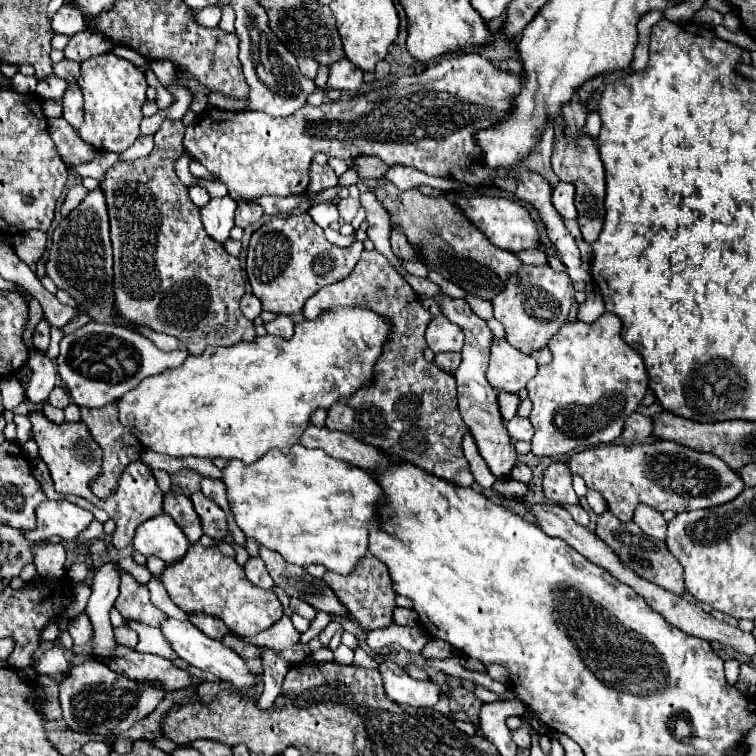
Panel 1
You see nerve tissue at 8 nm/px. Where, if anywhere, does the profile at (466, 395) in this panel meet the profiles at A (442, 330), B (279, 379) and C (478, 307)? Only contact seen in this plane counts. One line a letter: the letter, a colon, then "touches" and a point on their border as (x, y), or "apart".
A: touches (457, 326)
B: apart
C: touches (474, 311)

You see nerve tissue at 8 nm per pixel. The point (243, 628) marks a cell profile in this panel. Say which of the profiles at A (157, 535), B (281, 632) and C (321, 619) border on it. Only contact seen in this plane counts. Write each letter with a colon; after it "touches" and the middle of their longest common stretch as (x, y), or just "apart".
A: touches (181, 557)
B: touches (263, 630)
C: apart

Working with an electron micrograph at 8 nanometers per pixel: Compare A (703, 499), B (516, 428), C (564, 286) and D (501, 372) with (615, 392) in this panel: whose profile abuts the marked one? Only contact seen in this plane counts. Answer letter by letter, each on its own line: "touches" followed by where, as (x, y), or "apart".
A: touches (599, 445)
B: touches (533, 428)
C: touches (556, 333)
D: touches (532, 376)

